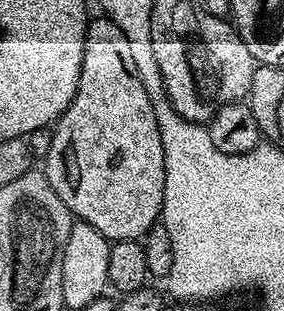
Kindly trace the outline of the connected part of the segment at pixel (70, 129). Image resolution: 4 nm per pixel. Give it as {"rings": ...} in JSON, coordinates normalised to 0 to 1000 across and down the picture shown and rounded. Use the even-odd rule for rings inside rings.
{"rings":[[[373,55],[324,58],[306,77],[299,170],[285,196],[285,248],[271,299],[180,421],[173,492],[158,502],[158,559],[187,621],[215,633],[275,714],[327,723],[384,775],[500,772],[542,717],[563,714],[581,621],[581,479],[567,479],[567,415],[525,299],[482,248],[454,132],[412,80]]]}

